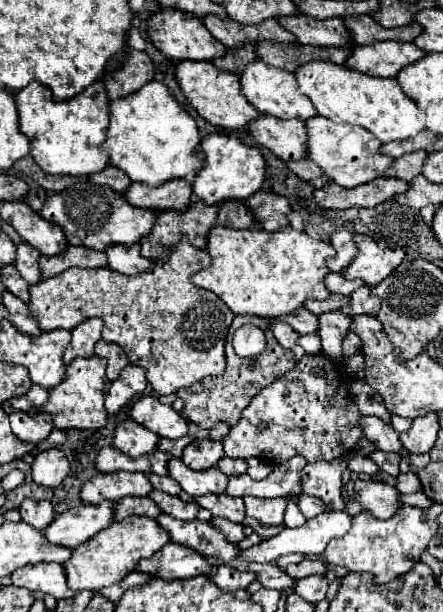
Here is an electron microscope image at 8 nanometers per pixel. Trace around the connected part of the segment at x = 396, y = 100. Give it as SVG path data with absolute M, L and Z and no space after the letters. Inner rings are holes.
M308 62L294 70L296 86L306 96L320 116L342 124L356 124L370 130L380 142L406 140L424 130L424 112L408 100L394 78L374 78L354 72L334 62Z

